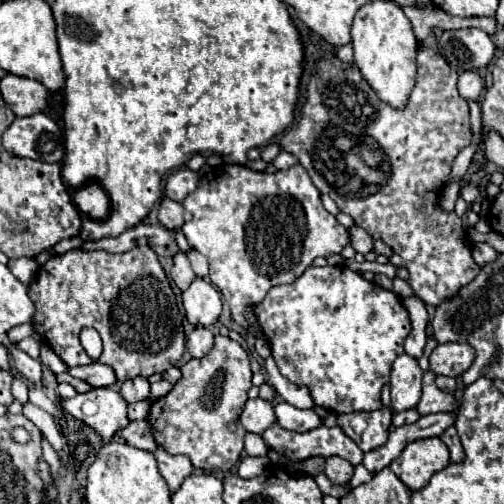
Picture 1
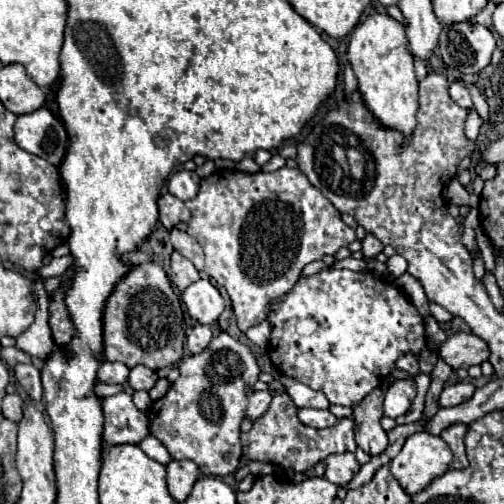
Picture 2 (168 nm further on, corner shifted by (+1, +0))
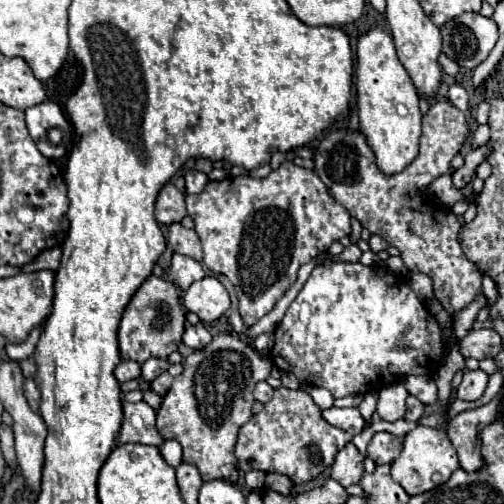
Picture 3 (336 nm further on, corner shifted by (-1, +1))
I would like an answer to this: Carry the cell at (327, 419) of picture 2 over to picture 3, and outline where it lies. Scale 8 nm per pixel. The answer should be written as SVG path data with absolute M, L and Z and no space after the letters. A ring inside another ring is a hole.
M330 407L330 409L322 411L322 419L328 421L330 425L340 427L344 431L350 431L354 435L358 435L364 429L364 419L358 413L358 409L336 409L336 407Z

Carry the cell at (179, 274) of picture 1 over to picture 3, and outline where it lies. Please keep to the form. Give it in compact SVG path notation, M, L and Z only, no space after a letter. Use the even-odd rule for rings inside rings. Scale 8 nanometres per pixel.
M174 253L171 260L169 275L182 291L186 291L194 281L204 277L204 269L198 261L186 257L186 255L178 255Z

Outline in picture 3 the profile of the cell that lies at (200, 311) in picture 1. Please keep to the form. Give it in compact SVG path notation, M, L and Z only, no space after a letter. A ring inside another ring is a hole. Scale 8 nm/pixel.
M204 277L192 283L182 299L186 309L196 313L200 321L216 321L230 307L228 291L216 277Z

